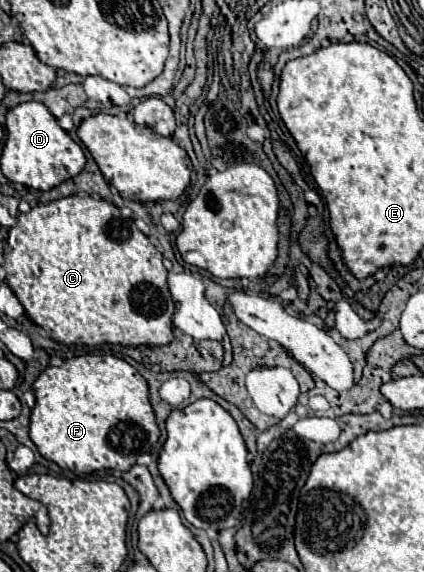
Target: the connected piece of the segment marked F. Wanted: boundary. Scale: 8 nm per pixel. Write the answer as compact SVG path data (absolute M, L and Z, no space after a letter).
M82 354L70 360L64 360L62 366L48 366L32 384L36 404L30 416L30 438L36 444L38 452L56 462L60 468L74 474L88 474L104 468L128 470L136 456L150 452L158 442L160 430L154 420L154 412L148 400L148 384L128 362L116 356L104 354Z

